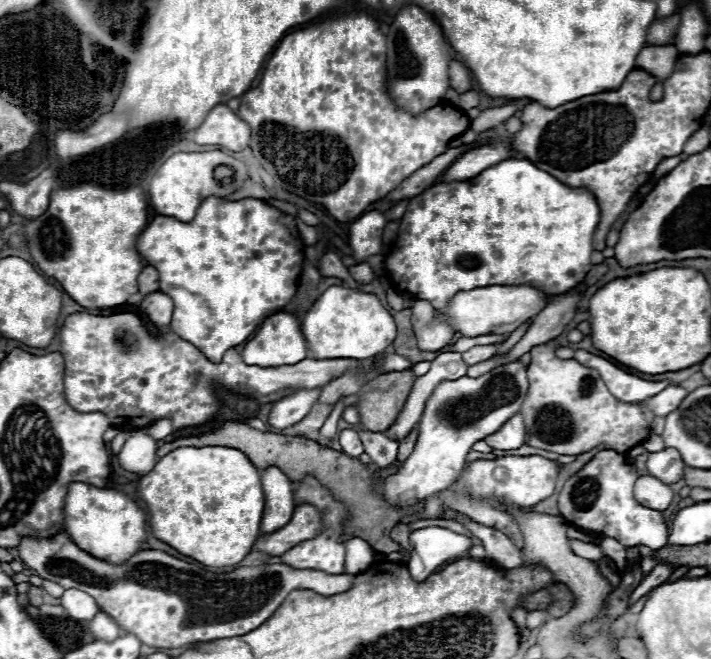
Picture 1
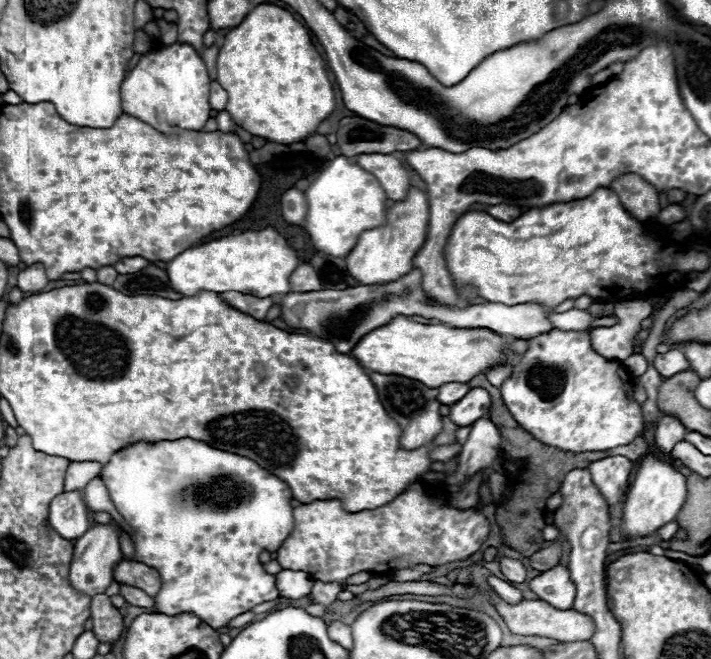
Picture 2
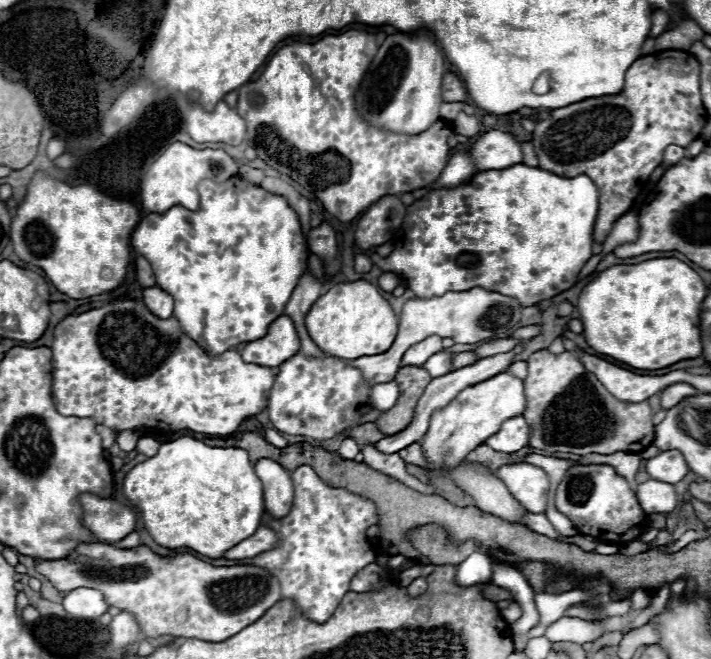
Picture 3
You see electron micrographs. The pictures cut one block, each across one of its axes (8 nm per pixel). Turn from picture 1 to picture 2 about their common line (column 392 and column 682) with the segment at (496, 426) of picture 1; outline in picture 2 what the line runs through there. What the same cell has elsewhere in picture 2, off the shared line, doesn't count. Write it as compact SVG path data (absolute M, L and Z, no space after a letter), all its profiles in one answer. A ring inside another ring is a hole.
M646 456L640 462L640 468L636 470L634 482L628 492L628 500L624 506L624 516L620 522L620 528L624 534L644 538L664 524L672 522L676 514L680 512L684 500L686 500L686 476L680 474L672 464L660 460L658 456Z

